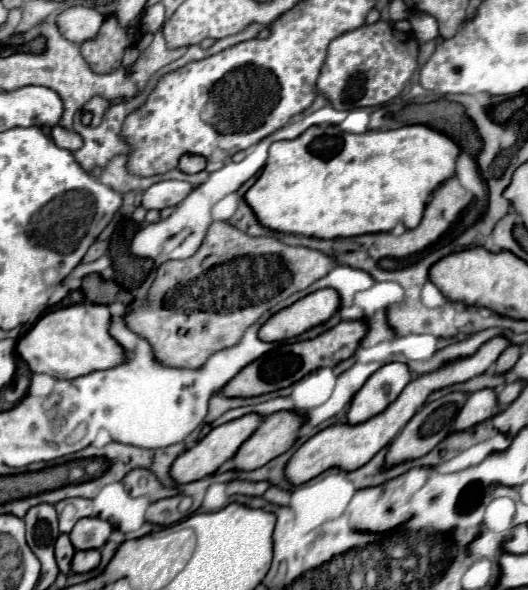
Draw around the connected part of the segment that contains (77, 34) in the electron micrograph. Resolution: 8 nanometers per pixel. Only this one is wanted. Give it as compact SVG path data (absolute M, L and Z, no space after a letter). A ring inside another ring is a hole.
M74 6L66 8L56 16L56 24L60 28L60 34L76 44L82 44L90 38L94 38L104 22L104 16L98 14L94 8L86 6Z

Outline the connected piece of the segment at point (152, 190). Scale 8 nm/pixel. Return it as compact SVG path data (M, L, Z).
M166 180L166 182L158 182L154 186L150 186L144 192L142 198L142 206L146 210L156 208L162 210L166 206L176 206L180 204L190 192L194 190L194 186L190 182L182 182L182 180Z

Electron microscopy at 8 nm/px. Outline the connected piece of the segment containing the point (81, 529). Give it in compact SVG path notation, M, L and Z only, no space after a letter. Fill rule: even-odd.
M80 518L70 532L70 542L76 550L100 548L108 540L112 528L102 518Z

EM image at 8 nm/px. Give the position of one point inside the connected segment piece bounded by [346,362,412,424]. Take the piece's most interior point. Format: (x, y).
(385, 384)

